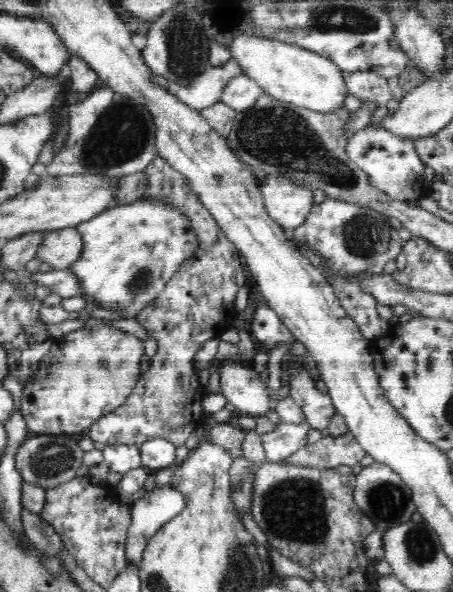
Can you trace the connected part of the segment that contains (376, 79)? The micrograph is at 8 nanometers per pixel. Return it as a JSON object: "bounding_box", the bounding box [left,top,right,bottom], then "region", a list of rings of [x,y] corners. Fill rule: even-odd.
{"bounding_box":[344,71,394,107],"region":[[[371,71],[344,72],[348,93],[361,101],[373,101],[380,107],[393,106],[394,95],[390,83]]]}

